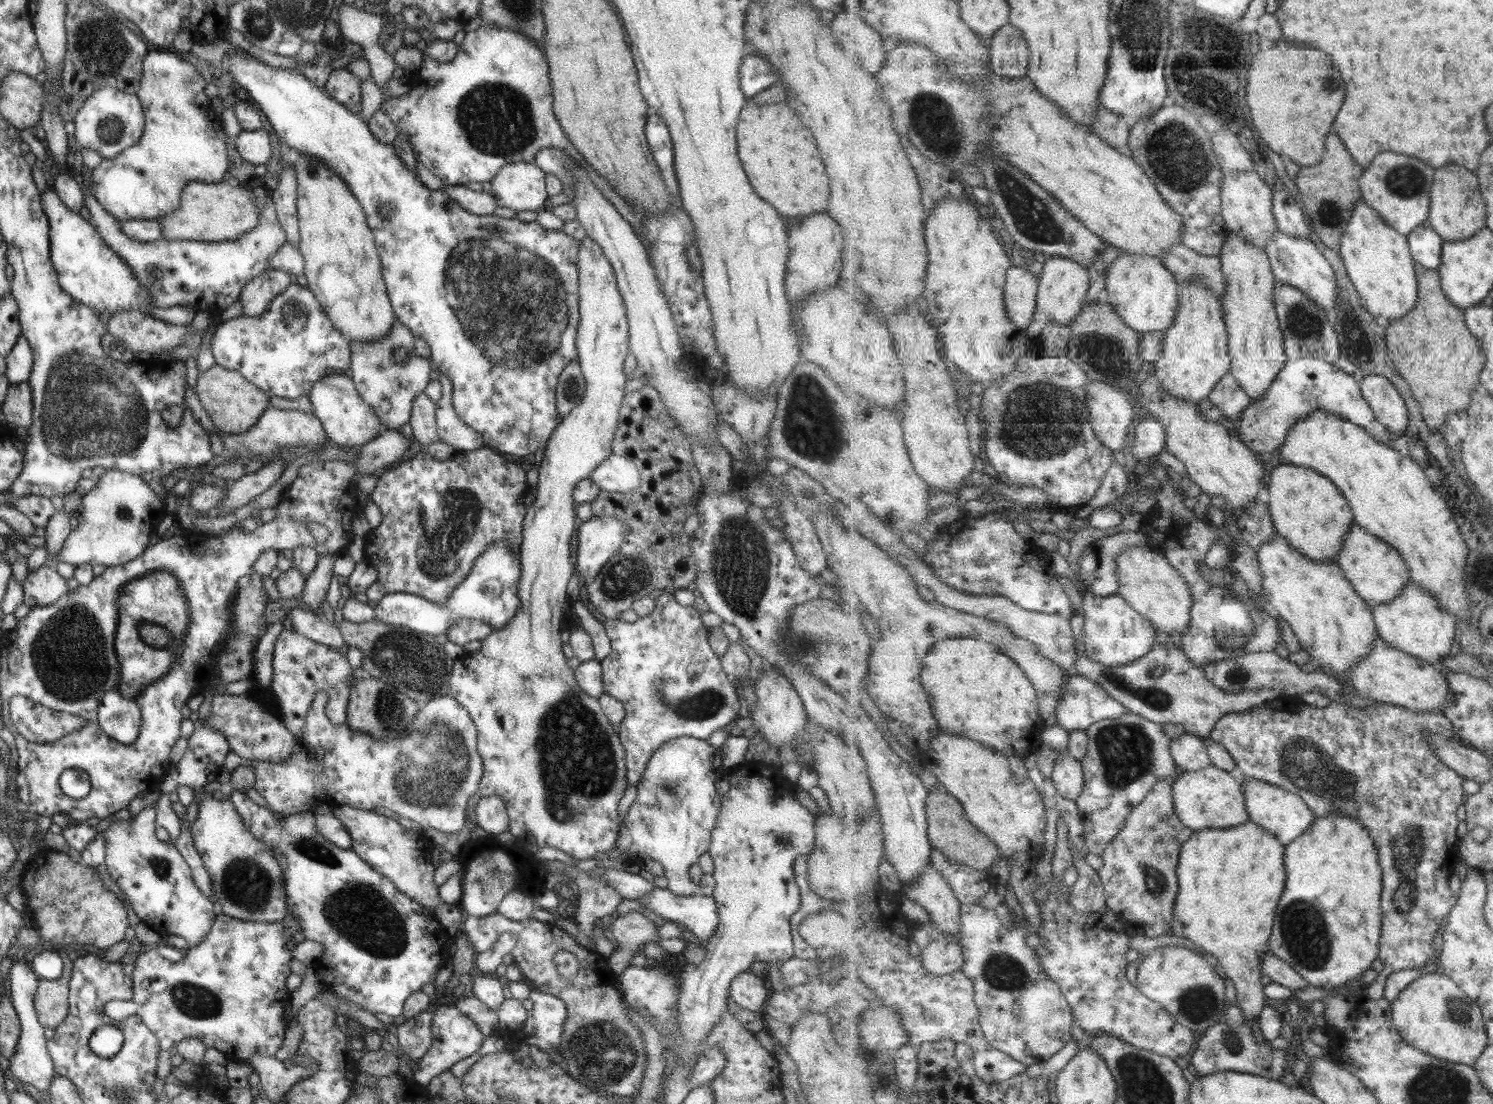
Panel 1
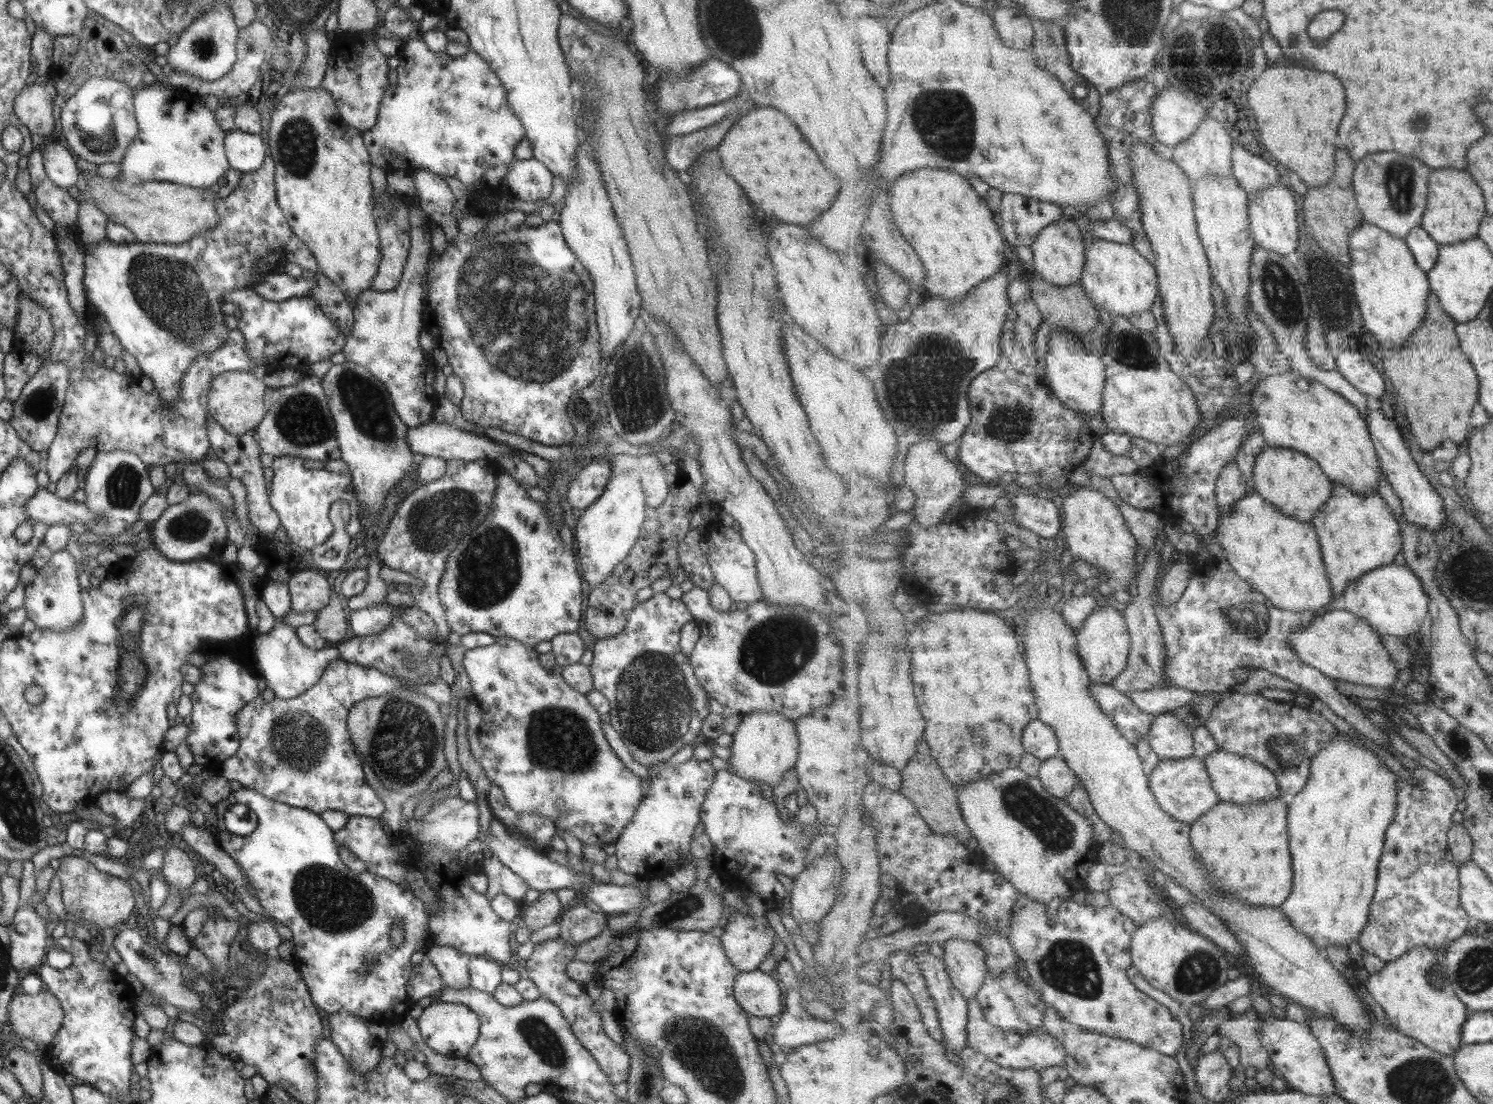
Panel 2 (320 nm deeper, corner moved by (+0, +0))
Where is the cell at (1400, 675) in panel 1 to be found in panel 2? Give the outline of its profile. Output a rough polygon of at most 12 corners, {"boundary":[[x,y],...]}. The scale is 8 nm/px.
{"boundary":[[1341,605],[1293,633],[1309,666],[1391,689],[1401,669]]}

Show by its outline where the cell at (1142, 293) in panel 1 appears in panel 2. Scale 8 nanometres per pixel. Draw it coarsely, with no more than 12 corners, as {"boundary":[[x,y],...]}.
{"boundary":[[1131,243],[1086,245],[1081,283],[1099,309],[1151,310],[1156,267]]}

